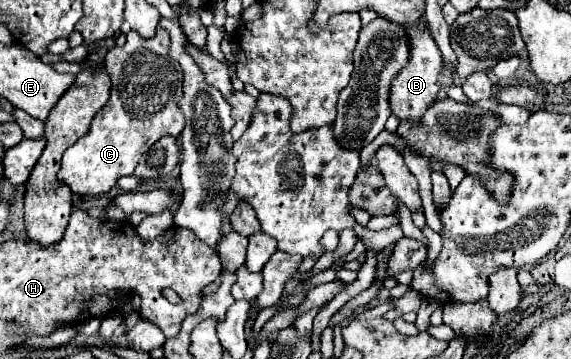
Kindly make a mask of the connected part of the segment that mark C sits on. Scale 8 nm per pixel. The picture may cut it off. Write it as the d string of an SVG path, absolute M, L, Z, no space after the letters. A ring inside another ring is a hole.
M157 27L155 37L151 39L139 39L135 31L127 33L127 41L123 47L111 47L105 55L105 69L111 75L111 97L107 105L93 117L89 133L79 139L75 145L71 145L63 155L63 165L59 169L59 181L65 183L75 195L81 197L99 197L113 189L123 175L133 175L133 169L139 163L139 157L161 137L173 135L177 137L185 127L185 117L179 111L177 101L181 99L181 83L183 83L183 71L179 65L167 57L169 49L169 35L163 31L163 27Z

